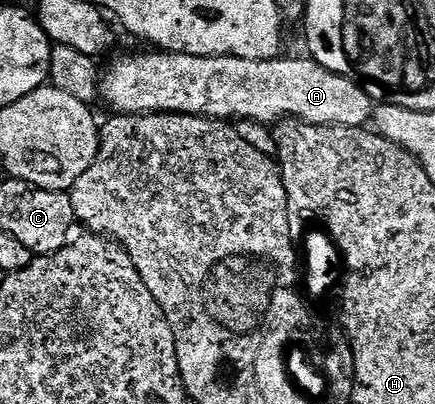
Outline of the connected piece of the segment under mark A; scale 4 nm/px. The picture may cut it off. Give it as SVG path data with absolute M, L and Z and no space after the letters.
M166 51L147 52L151 53L135 53L132 57L123 57L120 61L113 62L102 74L102 100L107 100L108 107L116 114L188 113L194 117L209 117L216 121L260 121L265 126L284 119L294 119L305 121L308 125L343 125L346 129L366 126L373 117L371 96L361 86L310 59L254 61L236 57L194 57Z

